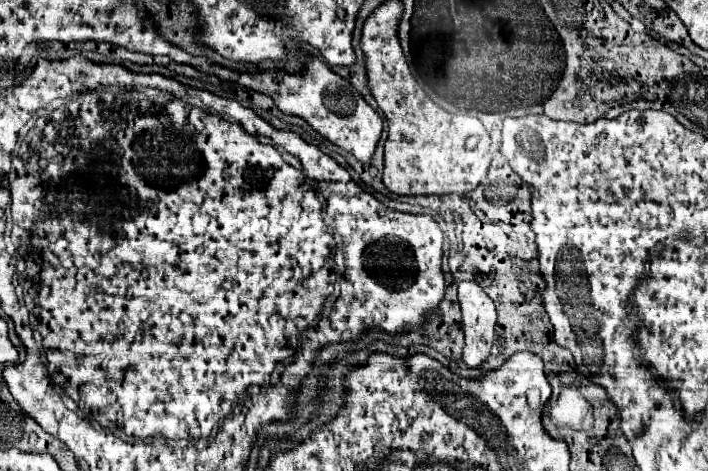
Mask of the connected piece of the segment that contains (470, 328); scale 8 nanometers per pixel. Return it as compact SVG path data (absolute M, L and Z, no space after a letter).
M459 283L459 303L463 313L463 361L467 367L479 367L493 351L497 313L491 297L475 283Z

